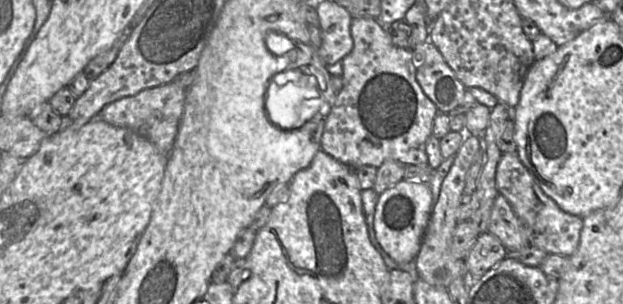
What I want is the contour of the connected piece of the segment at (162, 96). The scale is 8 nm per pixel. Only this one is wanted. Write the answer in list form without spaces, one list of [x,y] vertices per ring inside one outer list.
[[[170,82],[108,104],[100,111],[98,119],[140,135],[148,140],[162,156],[168,157],[178,134],[185,98],[186,89]]]

